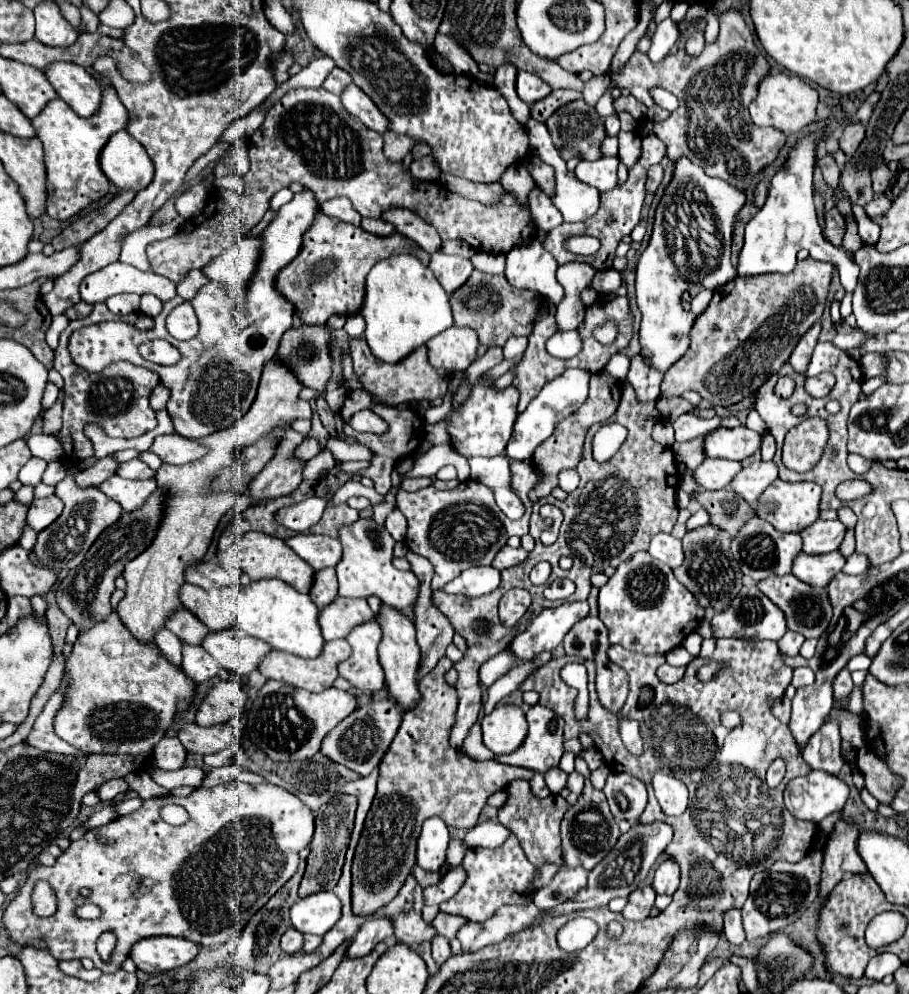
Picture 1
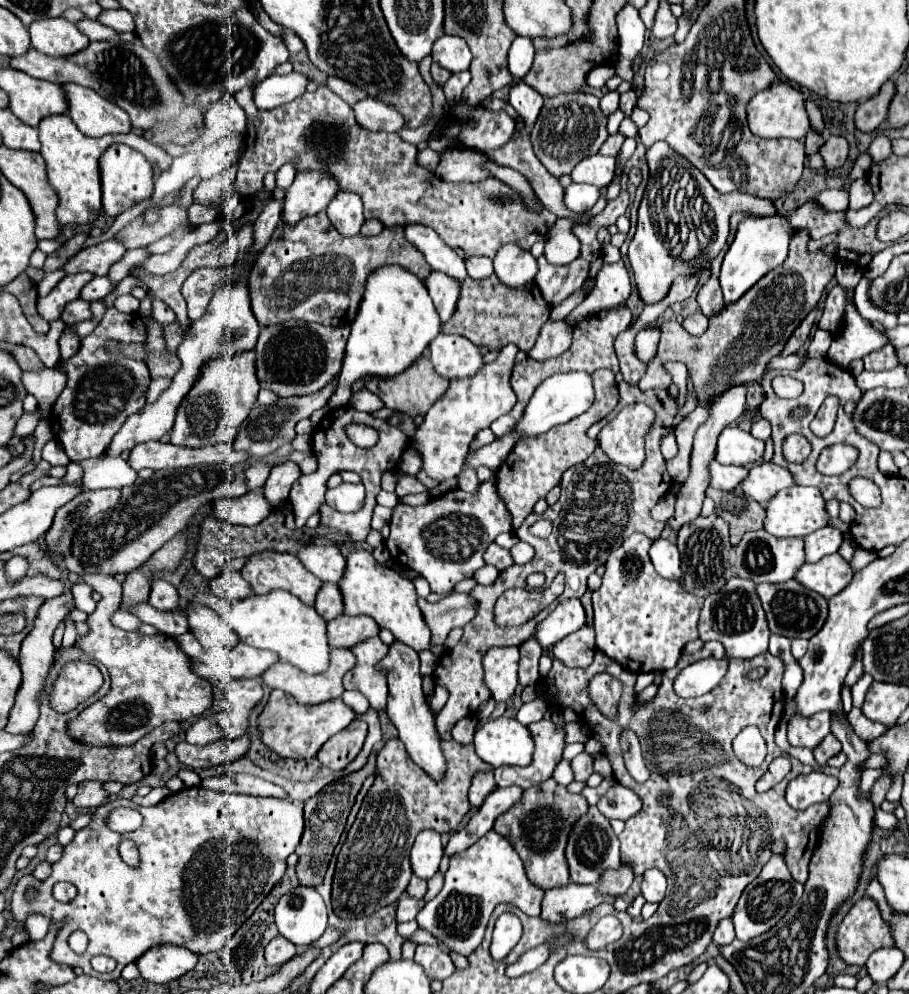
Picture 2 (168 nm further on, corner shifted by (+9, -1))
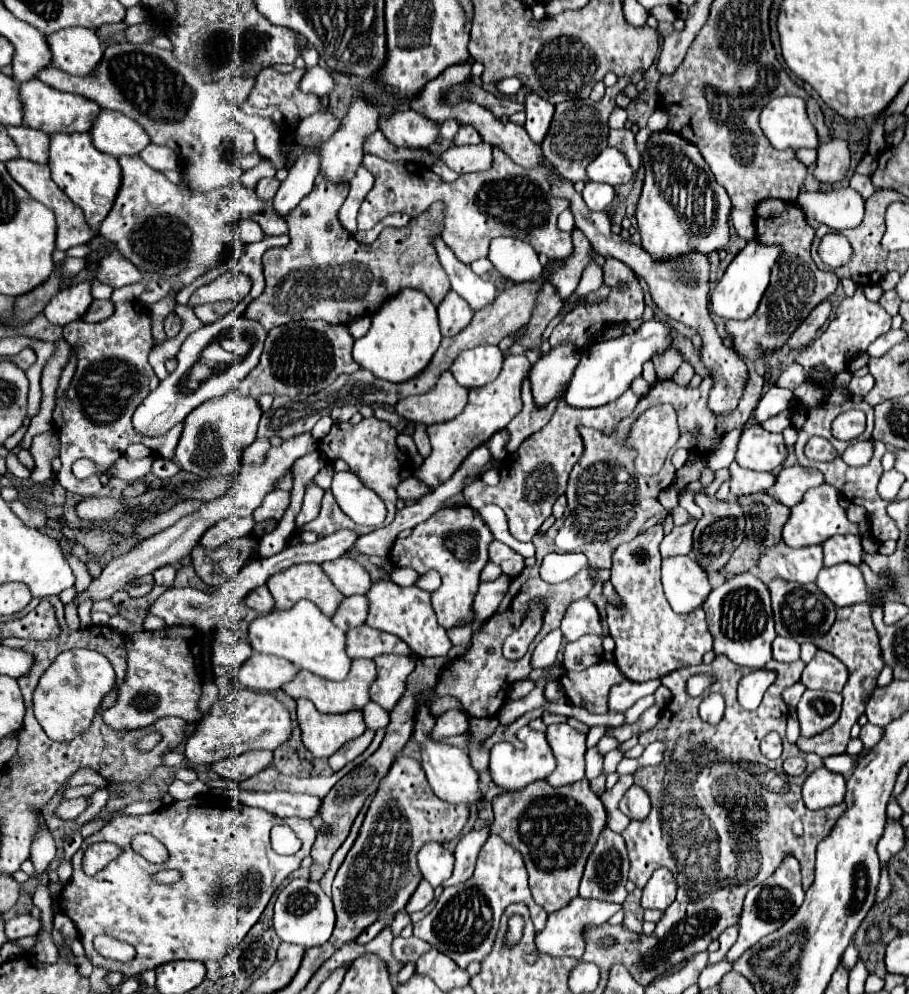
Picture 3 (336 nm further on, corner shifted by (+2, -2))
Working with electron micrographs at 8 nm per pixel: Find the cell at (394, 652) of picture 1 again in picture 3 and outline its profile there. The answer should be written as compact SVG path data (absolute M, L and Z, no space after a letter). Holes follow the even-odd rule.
M422 705L420 713L416 717L416 729L414 729L412 739L416 743L420 743L424 749L422 751L422 767L424 767L424 773L426 773L426 779L428 779L432 791L448 803L464 803L464 805L480 803L482 791L478 787L478 773L474 771L468 753L464 749L456 749L456 747L450 747L450 745L444 745L444 743L430 739L432 727L434 727L434 717L426 709L426 705Z

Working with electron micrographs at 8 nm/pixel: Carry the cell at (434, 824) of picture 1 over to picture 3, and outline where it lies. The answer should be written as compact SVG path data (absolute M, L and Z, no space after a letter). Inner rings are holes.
M428 843L418 853L418 867L424 879L432 887L438 887L452 875L454 855L448 849L444 849L440 843Z

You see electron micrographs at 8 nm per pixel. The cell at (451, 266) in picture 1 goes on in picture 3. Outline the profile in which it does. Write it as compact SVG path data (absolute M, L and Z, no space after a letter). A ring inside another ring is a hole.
M450 291L446 301L442 301L442 305L438 307L438 317L440 317L442 337L454 337L464 327L468 327L474 313L472 309L468 309L468 305L464 305L464 301L460 301L460 297L456 297L454 291Z

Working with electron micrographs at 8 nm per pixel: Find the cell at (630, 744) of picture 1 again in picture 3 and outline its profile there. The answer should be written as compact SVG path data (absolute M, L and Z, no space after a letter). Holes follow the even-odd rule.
M584 635L578 641L572 641L564 649L564 669L584 671L590 665L598 663L604 655L602 639L596 635Z

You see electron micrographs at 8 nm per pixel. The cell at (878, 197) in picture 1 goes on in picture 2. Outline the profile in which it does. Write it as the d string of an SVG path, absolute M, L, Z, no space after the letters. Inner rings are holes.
M855 180L849 188L849 208L865 208L873 202L873 190L867 180Z

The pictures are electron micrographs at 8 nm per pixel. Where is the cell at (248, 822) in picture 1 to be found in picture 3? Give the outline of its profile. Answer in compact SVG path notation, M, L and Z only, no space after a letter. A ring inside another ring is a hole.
M200 795L200 797L188 799L188 801L176 801L172 805L164 805L150 815L114 817L106 827L102 827L102 831L88 837L84 841L84 847L72 857L72 865L74 865L72 881L60 893L58 903L60 903L62 913L66 913L74 921L80 941L82 941L92 965L106 967L108 971L120 971L124 977L136 977L146 969L156 969L164 963L180 961L180 959L218 961L218 959L224 959L224 955L230 953L246 937L246 933L252 929L252 925L260 919L260 915L262 915L264 907L268 905L276 887L282 885L282 881L292 871L296 871L300 867L302 859L310 855L314 841L316 841L316 829L312 827L310 821L304 821L298 817L280 819L264 809L240 805L240 801L230 801L230 799L214 797L214 795ZM274 825L288 825L296 833L296 837L302 841L302 847L298 853L286 857L286 855L278 855L272 849L270 829ZM138 833L150 833L160 843L164 843L164 847L170 853L168 861L154 865L154 863L146 861L142 855L138 855L136 851L132 851L130 841ZM100 841L116 843L122 849L122 853L116 857L116 861L110 861L102 871L88 877L82 871L84 847L92 845L92 843L100 843ZM160 869L180 869L182 879L172 885L156 883L152 879L152 875ZM230 885L234 889L232 895L228 895ZM96 935L110 935L110 937L116 937L122 941L130 941L130 945L134 945L134 949L136 949L136 957L130 963L118 963L112 959L104 959L94 949L92 941Z

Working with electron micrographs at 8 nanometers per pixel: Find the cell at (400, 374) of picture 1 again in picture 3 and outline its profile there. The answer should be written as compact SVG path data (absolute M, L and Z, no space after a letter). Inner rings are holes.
M444 373L434 389L424 395L406 397L396 405L396 413L412 423L434 425L454 419L468 403L468 389L462 387L452 373Z

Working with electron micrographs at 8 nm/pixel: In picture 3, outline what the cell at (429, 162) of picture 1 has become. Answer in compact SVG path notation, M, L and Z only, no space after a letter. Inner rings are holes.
M488 143L464 145L464 147L456 145L442 153L442 161L458 173L482 171L488 165L492 165L492 147Z

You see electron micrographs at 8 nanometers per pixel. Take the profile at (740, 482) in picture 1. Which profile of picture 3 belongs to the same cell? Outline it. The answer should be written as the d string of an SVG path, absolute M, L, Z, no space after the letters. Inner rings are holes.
M786 467L778 473L776 485L768 491L772 497L776 497L786 507L794 507L802 501L804 493L812 487L820 487L824 483L824 475L818 469L808 467Z

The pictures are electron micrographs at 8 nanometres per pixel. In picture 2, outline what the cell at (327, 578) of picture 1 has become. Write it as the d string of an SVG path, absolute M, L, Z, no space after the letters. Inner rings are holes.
M325 582L317 596L315 596L315 604L313 608L317 610L317 614L325 620L331 620L333 616L343 614L343 604L341 604L341 592L337 588L337 584L333 582Z

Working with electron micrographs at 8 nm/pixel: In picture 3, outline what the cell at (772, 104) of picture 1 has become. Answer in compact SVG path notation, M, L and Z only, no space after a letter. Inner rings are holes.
M776 97L760 113L760 127L776 149L816 149L820 139L800 97Z

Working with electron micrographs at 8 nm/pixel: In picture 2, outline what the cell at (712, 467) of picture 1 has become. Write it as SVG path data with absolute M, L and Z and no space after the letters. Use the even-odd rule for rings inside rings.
M717 460L709 464L709 486L717 490L733 490L747 476L745 466L723 466Z

